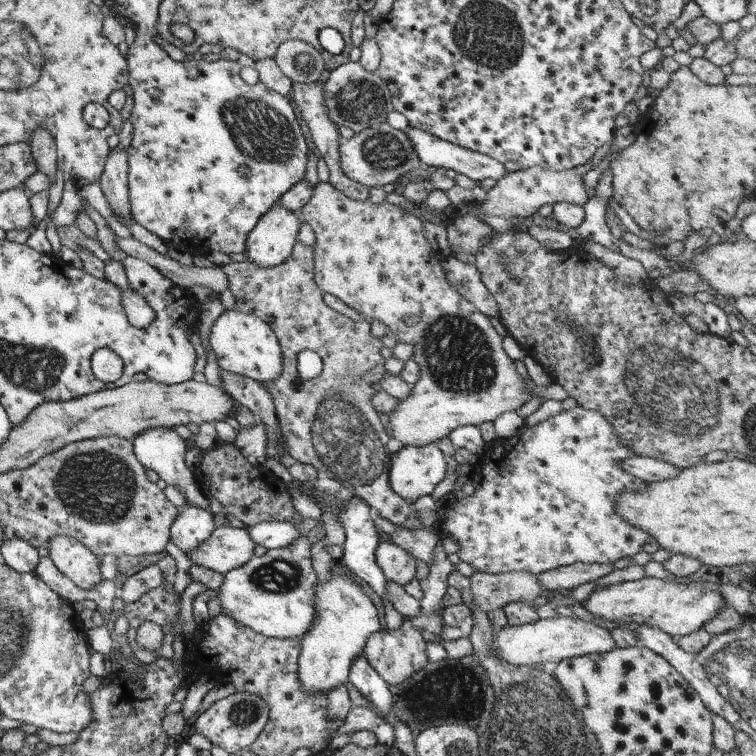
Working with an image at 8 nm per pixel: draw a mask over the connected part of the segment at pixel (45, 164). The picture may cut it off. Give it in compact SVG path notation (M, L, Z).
M35 128L33 134L31 134L29 144L31 158L33 158L35 166L37 166L37 171L45 174L53 182L57 169L53 136L45 128Z

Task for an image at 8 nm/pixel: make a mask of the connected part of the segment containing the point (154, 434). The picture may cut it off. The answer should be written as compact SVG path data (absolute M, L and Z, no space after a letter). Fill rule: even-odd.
M151 428L151 430L145 430L145 432L141 432L141 434L132 438L131 444L135 458L145 469L153 470L158 478L161 478L166 484L179 489L184 495L185 504L201 508L201 510L209 508L209 501L205 492L194 478L192 471L185 466L183 458L188 450L187 442L181 439L172 428Z

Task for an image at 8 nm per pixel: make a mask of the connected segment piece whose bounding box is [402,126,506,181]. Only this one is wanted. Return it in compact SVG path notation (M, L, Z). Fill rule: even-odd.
M407 126L404 130L422 166L443 167L456 174L467 176L469 180L480 181L493 178L497 181L505 176L505 168L490 156L472 151L451 142Z

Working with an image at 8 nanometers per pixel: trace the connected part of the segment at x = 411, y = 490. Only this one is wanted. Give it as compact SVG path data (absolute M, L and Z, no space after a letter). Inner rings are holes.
M429 443L425 446L417 447L407 445L398 452L391 455L387 472L388 484L391 490L399 498L414 503L423 496L430 496L437 482L443 480L445 476L445 460L443 459L442 449L436 443Z

